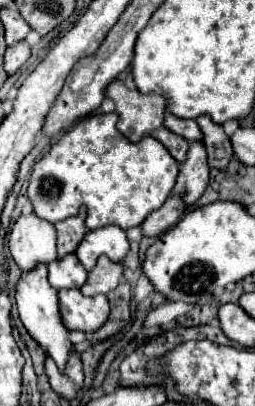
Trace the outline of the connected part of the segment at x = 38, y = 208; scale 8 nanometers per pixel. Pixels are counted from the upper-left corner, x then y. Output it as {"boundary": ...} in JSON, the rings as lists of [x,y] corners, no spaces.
{"boundary":[[[115,112],[87,116],[63,134],[49,154],[35,162],[27,196],[39,218],[55,224],[75,216],[79,206],[87,206],[89,230],[109,224],[129,230],[163,206],[175,186],[179,164],[153,136],[145,136],[143,142],[129,142],[115,128],[115,122]]]}

